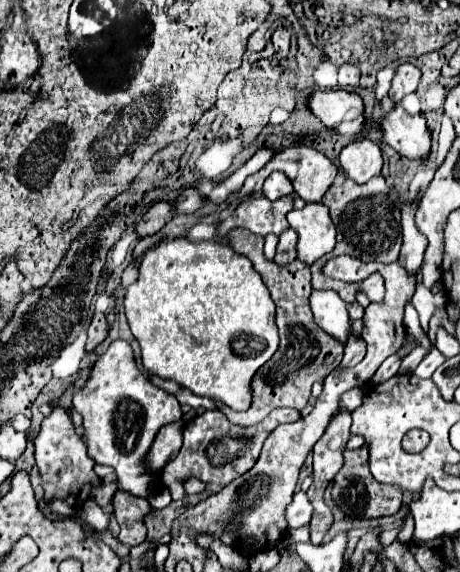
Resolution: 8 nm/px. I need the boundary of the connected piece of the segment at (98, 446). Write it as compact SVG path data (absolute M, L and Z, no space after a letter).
M116 339L94 363L86 385L74 393L72 405L84 419L84 441L88 445L88 455L96 463L116 469L120 489L126 489L132 495L148 497L154 479L146 475L142 459L162 425L182 421L184 413L178 399L152 385L136 367L130 343Z

